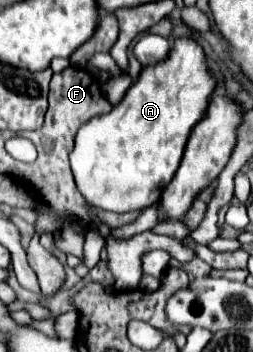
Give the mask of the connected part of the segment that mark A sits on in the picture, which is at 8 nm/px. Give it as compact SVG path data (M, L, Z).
M175 38L169 56L157 64L145 66L123 100L113 106L111 112L97 116L79 128L75 148L71 152L71 170L75 174L75 184L87 202L111 212L145 210L157 202L161 190L171 182L181 164L191 130L207 116L209 98L215 86L217 78L207 64L203 48L191 38Z

